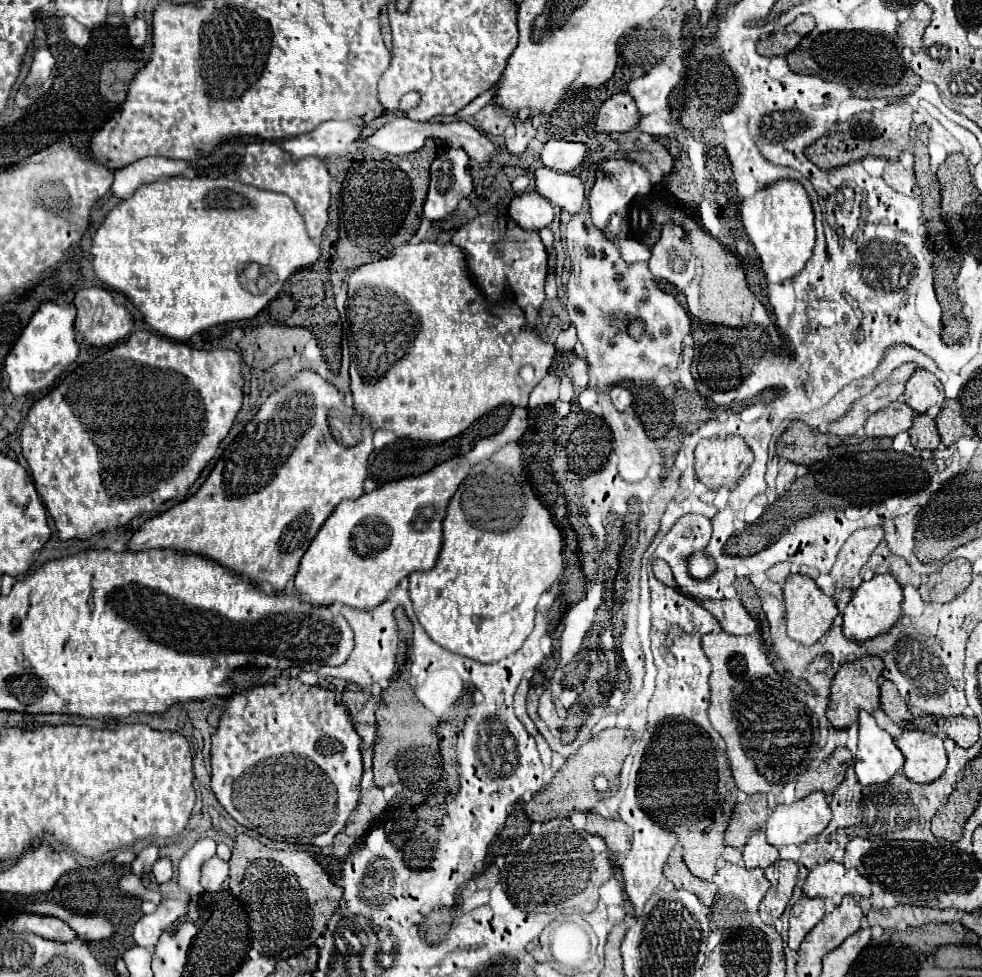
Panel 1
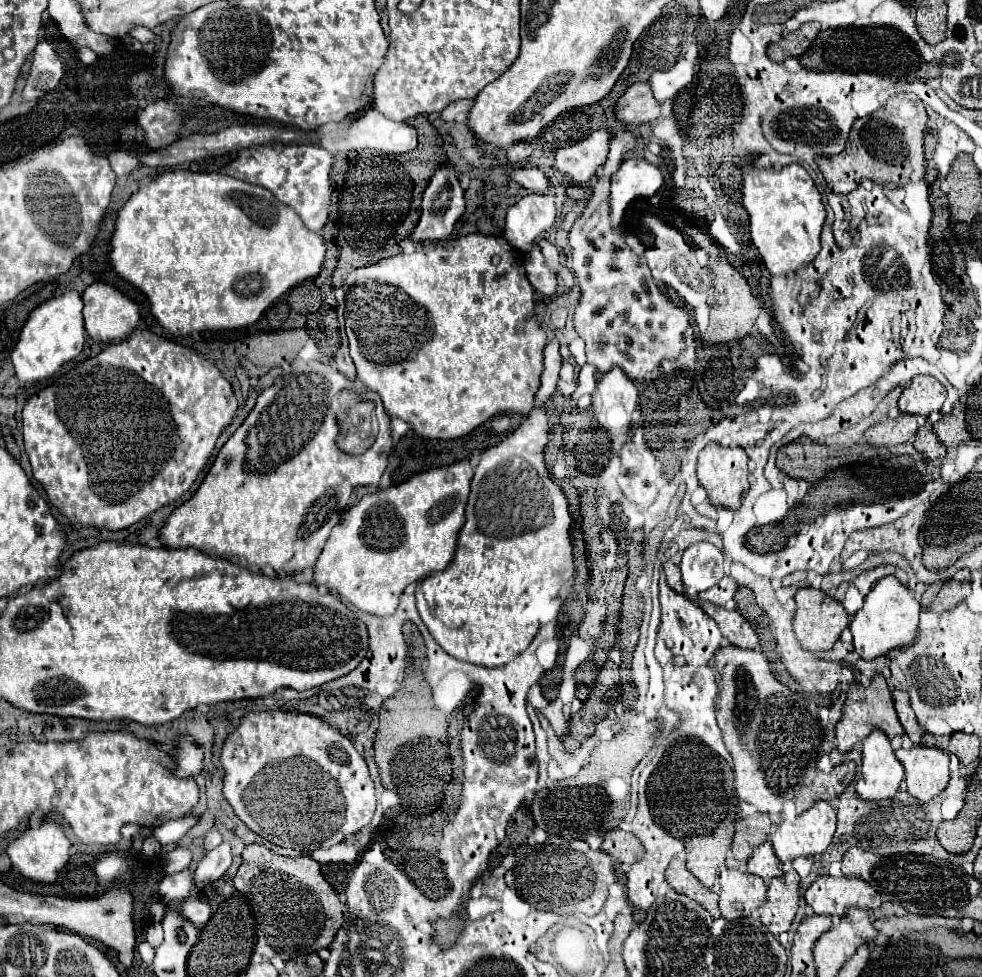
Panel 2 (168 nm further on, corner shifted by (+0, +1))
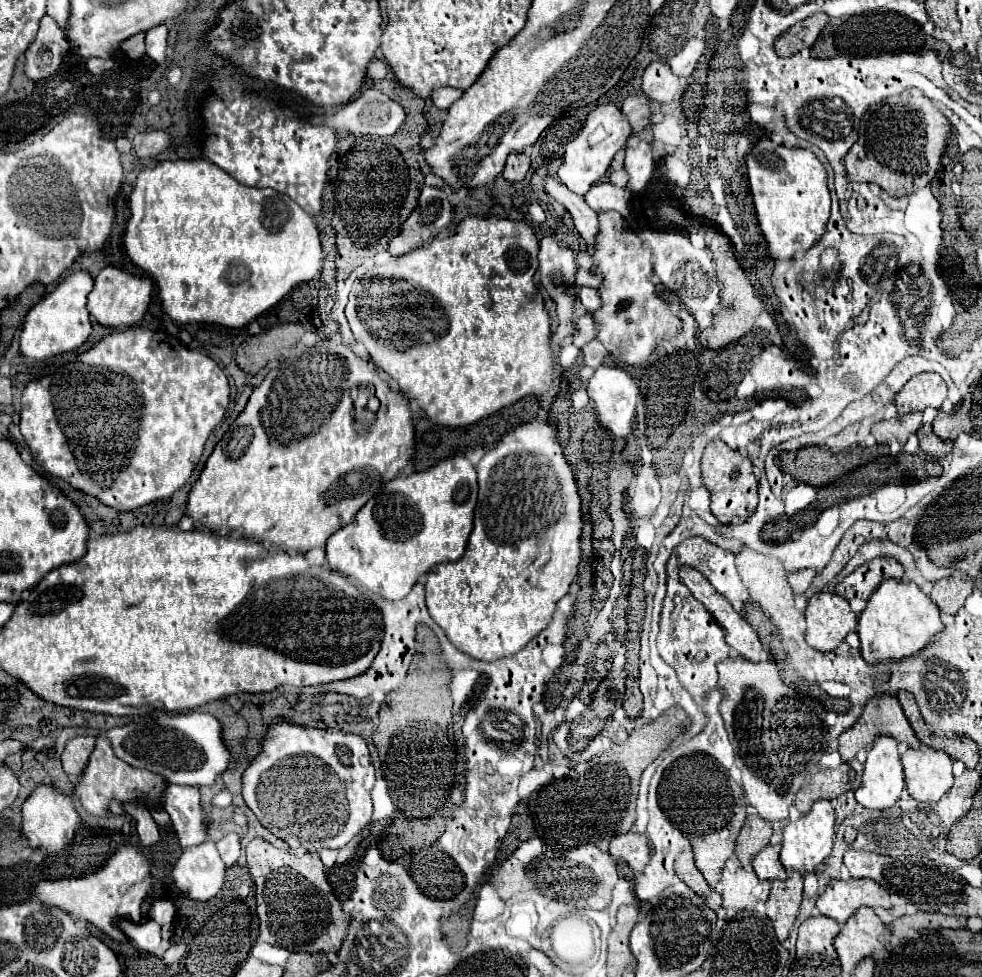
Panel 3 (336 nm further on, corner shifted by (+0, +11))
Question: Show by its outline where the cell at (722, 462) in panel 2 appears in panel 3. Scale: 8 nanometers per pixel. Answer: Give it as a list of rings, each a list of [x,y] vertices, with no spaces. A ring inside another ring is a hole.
[[[713,440],[707,444],[703,458],[703,486],[711,494],[711,512],[719,520],[719,524],[731,524],[737,520],[747,520],[757,506],[757,476],[753,474],[753,466],[749,458],[743,458],[737,450],[731,450],[725,442]]]

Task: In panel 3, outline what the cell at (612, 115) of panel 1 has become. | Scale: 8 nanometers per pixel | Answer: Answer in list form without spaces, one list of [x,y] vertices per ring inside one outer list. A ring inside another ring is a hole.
[[[651,62],[643,74],[641,90],[651,102],[667,104],[681,92],[681,78],[675,76],[665,62]]]

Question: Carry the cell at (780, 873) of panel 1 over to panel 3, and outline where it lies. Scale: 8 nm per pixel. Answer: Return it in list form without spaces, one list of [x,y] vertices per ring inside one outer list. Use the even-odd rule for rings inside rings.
[[[789,872],[787,880],[773,880],[771,894],[767,900],[767,916],[775,926],[779,942],[789,938],[791,926],[795,922],[803,892],[803,878],[797,872]]]

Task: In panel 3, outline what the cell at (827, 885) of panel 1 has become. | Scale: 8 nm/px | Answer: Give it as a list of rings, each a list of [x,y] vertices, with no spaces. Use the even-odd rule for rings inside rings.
[[[833,880],[825,894],[817,900],[819,912],[839,924],[845,924],[859,906],[891,908],[889,892],[873,880]]]

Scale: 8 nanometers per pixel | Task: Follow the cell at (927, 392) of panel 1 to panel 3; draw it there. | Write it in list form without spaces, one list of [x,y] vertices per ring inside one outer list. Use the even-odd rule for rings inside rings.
[[[917,374],[911,378],[903,390],[895,396],[895,406],[899,414],[909,414],[925,408],[941,408],[947,398],[947,386],[939,374]]]

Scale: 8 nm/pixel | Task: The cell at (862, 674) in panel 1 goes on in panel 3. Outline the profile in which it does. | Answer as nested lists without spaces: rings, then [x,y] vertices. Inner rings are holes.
[[[875,696],[875,698],[871,698],[867,702],[867,706],[863,708],[863,716],[859,718],[859,722],[839,736],[839,754],[841,754],[841,760],[849,762],[849,760],[853,760],[857,756],[859,750],[871,748],[871,742],[875,740],[875,736],[891,736],[897,742],[905,742],[909,748],[919,748],[921,746],[921,742],[915,738],[909,722],[907,722],[901,706],[899,706],[899,700],[893,698],[893,696],[879,696],[879,698]]]

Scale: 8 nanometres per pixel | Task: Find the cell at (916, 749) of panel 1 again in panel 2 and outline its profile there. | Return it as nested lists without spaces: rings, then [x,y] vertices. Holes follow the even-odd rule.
[[[915,744],[909,750],[895,750],[905,768],[907,792],[921,802],[929,802],[949,782],[949,756],[941,748]]]

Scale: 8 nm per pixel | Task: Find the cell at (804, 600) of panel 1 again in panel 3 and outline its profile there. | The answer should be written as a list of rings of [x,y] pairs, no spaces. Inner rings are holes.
[[[831,592],[813,594],[809,598],[805,618],[805,640],[811,648],[821,652],[835,650],[849,632],[857,630],[857,614],[851,610],[849,602]]]

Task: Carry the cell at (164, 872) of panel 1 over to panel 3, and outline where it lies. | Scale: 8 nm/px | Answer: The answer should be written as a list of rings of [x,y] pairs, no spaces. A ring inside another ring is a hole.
[[[167,784],[163,790],[163,808],[171,816],[173,830],[183,848],[207,840],[207,816],[199,802],[199,788]]]

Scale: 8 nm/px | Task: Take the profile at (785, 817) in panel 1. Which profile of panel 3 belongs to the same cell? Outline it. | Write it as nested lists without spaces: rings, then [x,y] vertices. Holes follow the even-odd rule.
[[[819,800],[813,804],[811,812],[801,816],[797,822],[789,822],[783,830],[783,848],[781,848],[781,864],[785,868],[793,868],[799,874],[813,874],[819,864],[823,864],[831,850],[835,838],[835,814],[829,800]]]

